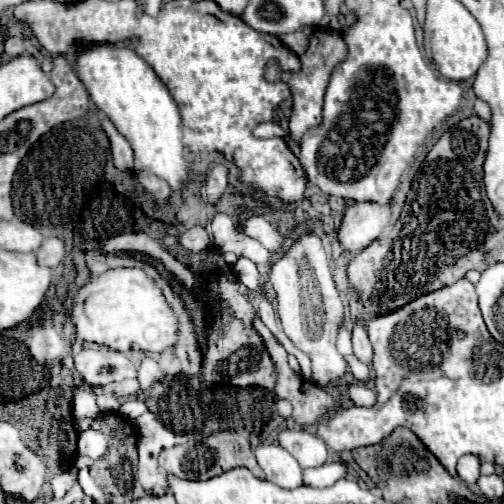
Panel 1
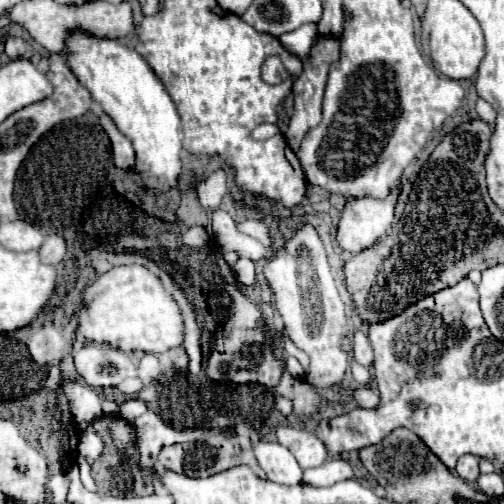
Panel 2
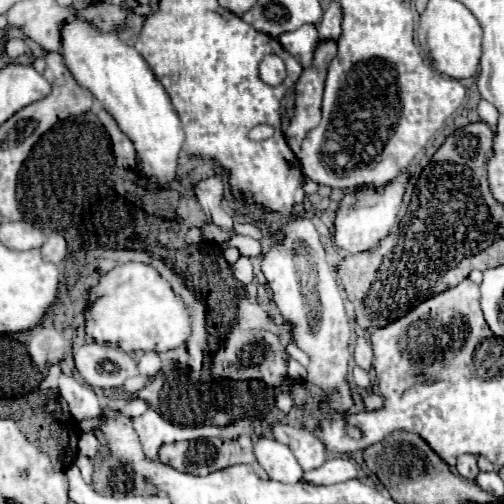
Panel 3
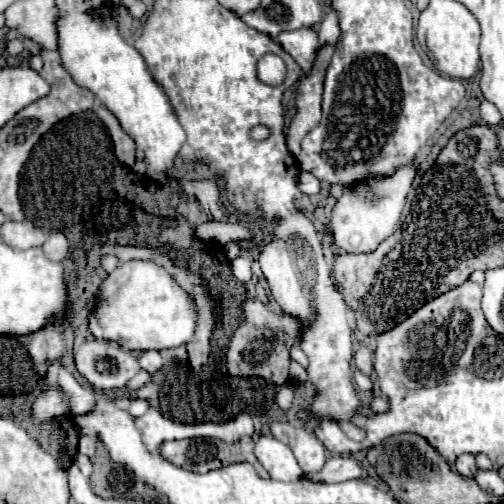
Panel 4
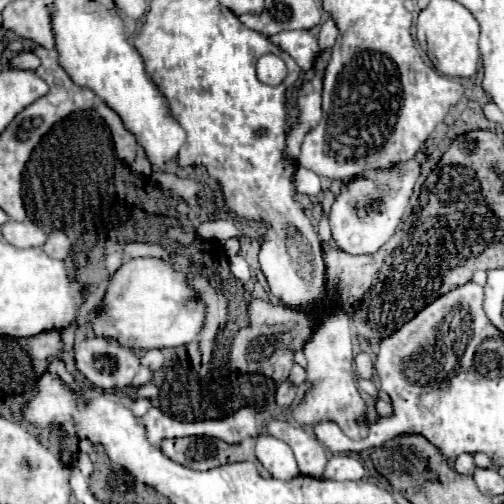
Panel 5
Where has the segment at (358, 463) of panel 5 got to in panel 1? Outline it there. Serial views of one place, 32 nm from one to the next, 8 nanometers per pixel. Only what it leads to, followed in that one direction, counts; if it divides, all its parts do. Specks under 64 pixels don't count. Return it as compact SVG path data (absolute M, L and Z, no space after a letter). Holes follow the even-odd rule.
M330 462L320 468L304 470L304 484L314 486L314 488L324 488L324 486L332 486L336 480L344 476L346 476L346 464Z

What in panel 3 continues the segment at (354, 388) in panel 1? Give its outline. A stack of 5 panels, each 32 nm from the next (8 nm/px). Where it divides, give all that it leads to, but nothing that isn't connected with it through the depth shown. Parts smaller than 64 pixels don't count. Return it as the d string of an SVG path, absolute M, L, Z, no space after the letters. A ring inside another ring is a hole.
M366 390L362 394L362 402L364 402L364 408L366 410L376 410L376 408L382 408L382 396L380 394L374 394L370 390Z

